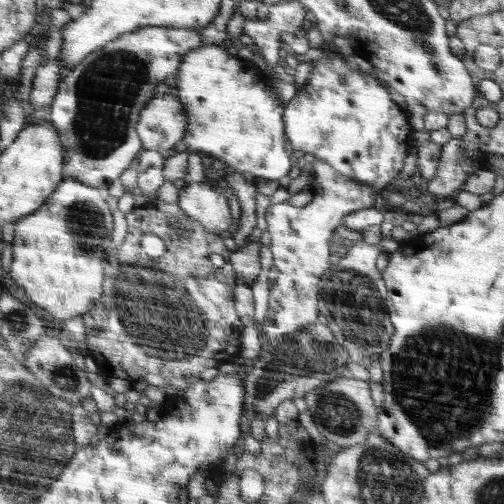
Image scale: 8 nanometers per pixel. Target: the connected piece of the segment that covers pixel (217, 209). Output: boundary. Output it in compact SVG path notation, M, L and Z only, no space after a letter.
M200 182L186 183L179 194L179 208L211 233L219 234L232 224L228 198L211 186Z

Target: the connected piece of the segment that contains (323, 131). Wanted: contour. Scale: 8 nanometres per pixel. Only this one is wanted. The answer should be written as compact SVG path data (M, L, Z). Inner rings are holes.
M329 55L328 60L313 62L313 68L310 72L310 76L306 80L302 90L284 106L283 119L285 136L293 150L297 149L298 151L304 151L306 154L309 153L314 155L316 160L322 160L323 162L326 162L331 168L334 168L334 171L339 175L347 177L348 179L352 179L358 182L358 184L372 185L372 187L376 188L378 192L384 190L384 187L392 183L394 178L396 178L396 176L398 176L398 174L402 171L404 160L407 158L407 154L409 153L411 146L415 145L420 138L420 136L414 133L413 129L411 128L412 124L410 122L408 113L390 98L389 89L385 84L378 79L373 78L368 73L352 70L348 66L346 59L336 58L336 56Z

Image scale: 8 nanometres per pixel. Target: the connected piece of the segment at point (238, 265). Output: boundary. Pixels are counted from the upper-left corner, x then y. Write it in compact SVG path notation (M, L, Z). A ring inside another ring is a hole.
M254 241L232 252L229 256L228 262L239 282L248 286L255 284L261 273L260 247L261 243Z

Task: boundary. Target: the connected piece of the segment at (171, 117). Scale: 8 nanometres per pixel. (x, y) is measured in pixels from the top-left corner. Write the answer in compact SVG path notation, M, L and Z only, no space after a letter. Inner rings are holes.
M157 93L141 112L138 135L145 148L160 153L169 152L186 135L186 111L175 95Z

